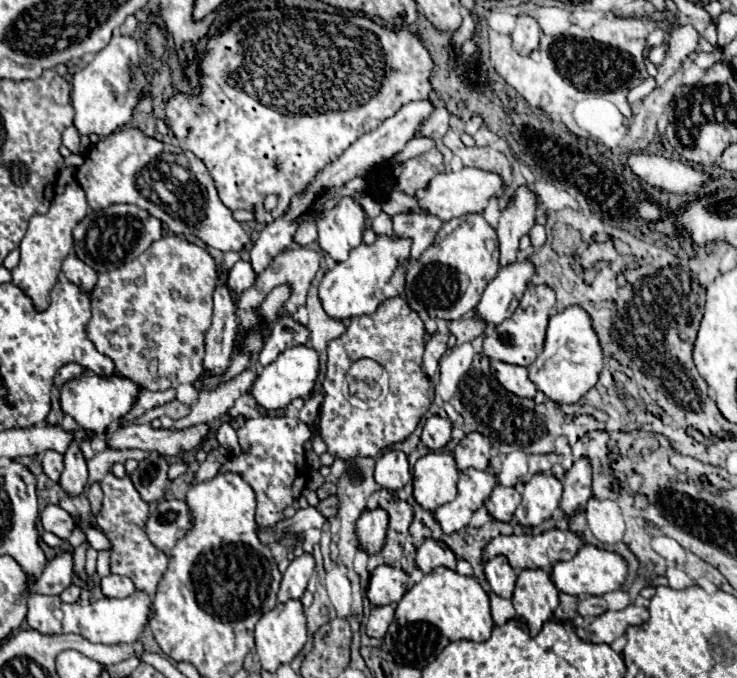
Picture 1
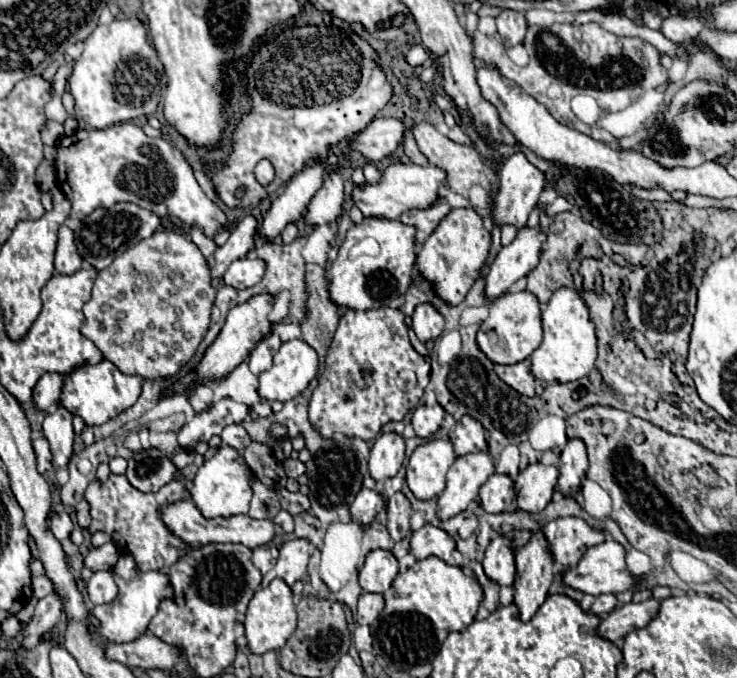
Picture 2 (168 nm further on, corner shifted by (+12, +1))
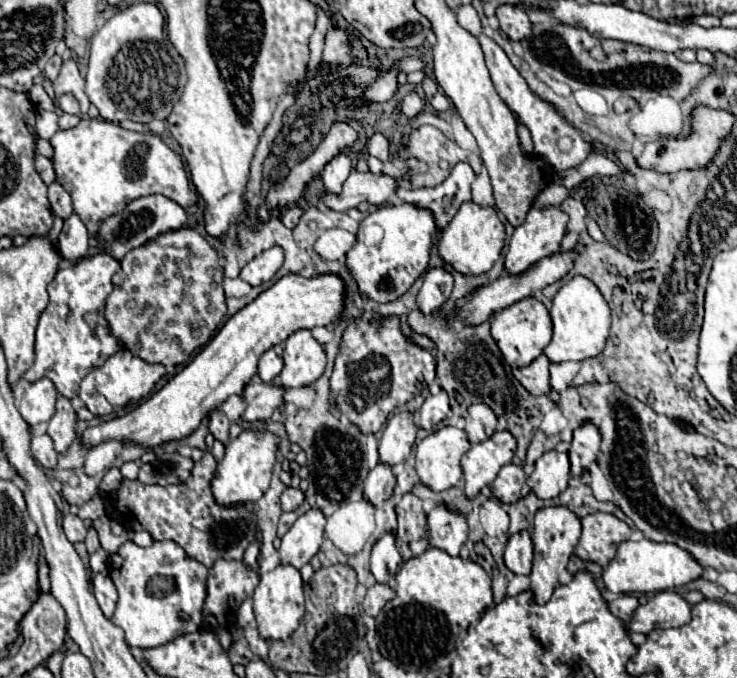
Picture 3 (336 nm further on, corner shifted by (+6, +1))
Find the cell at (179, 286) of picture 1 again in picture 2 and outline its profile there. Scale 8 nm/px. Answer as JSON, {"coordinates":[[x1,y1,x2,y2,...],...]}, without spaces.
{"coordinates":[[156,231,152,237,124,251,106,269,98,271,92,287,92,297,84,305,82,333,94,341,102,355,114,363,124,375,136,375,148,381,168,379,192,359,198,349,198,337,204,337,210,327,210,311,216,291,210,285,210,269,200,249,187,235,174,231]]}

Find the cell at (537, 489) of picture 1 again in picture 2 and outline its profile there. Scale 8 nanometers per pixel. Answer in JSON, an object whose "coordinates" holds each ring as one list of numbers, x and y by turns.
{"coordinates":[[542,463,528,465,514,481,518,491,516,495,518,509,528,513,540,513,552,499,556,479,558,479,556,467]]}

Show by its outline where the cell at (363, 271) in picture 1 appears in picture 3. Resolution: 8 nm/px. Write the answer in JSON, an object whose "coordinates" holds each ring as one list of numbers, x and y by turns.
{"coordinates":[[393,196,388,205,368,213,360,223,356,245,346,255,346,265,352,271,358,289,378,303,398,299,428,267,436,231,436,219,430,209,414,207,397,196]]}

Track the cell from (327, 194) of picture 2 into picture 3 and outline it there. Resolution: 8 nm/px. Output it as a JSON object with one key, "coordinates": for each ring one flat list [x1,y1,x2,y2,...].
{"coordinates":[[340,151,334,159,330,159,322,171,322,179,324,179,324,187,328,193,338,193,342,191,342,183,348,179,352,171,352,163,350,157]]}

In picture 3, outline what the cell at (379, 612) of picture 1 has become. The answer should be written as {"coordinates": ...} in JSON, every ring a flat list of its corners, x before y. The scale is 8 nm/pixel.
{"coordinates":[[374,583,374,585,368,589,368,593,366,593,364,601,362,601,362,609,364,609,366,615,376,617,376,615,382,611,382,607,384,607,392,597,394,597,394,589,392,589,390,585,386,585,386,583]]}

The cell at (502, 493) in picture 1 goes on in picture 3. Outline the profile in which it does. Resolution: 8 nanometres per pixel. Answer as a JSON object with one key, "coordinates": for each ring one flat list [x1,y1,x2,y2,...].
{"coordinates":[[508,463,500,469,496,481,492,483,492,493,502,501,502,503,514,503,522,497,522,487,526,483,526,475,522,465]]}

